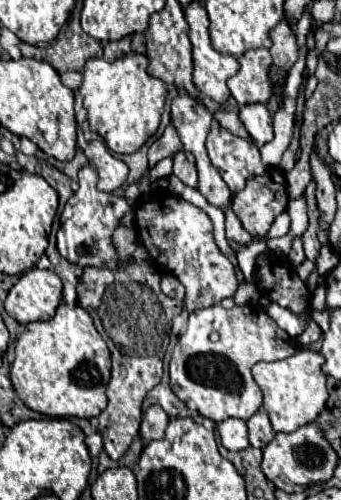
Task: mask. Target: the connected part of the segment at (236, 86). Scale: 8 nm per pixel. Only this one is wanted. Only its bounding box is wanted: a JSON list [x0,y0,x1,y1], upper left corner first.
[228,48,272,106]

